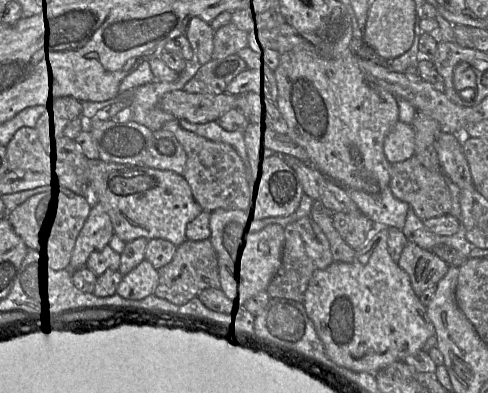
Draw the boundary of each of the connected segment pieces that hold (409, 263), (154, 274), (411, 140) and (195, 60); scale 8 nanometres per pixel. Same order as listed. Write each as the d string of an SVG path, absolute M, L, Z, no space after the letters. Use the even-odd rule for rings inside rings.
M410 241L405 245L397 264L409 276L412 289L418 297L428 287L436 285L449 269L445 261Z
M143 260L127 273L120 282L116 294L129 299L143 299L154 294L159 283L159 269Z
M399 120L386 136L383 150L391 164L403 162L415 155L415 130L413 126Z
M191 18L185 30L193 51L190 64L203 65L212 59L214 29L201 18Z

